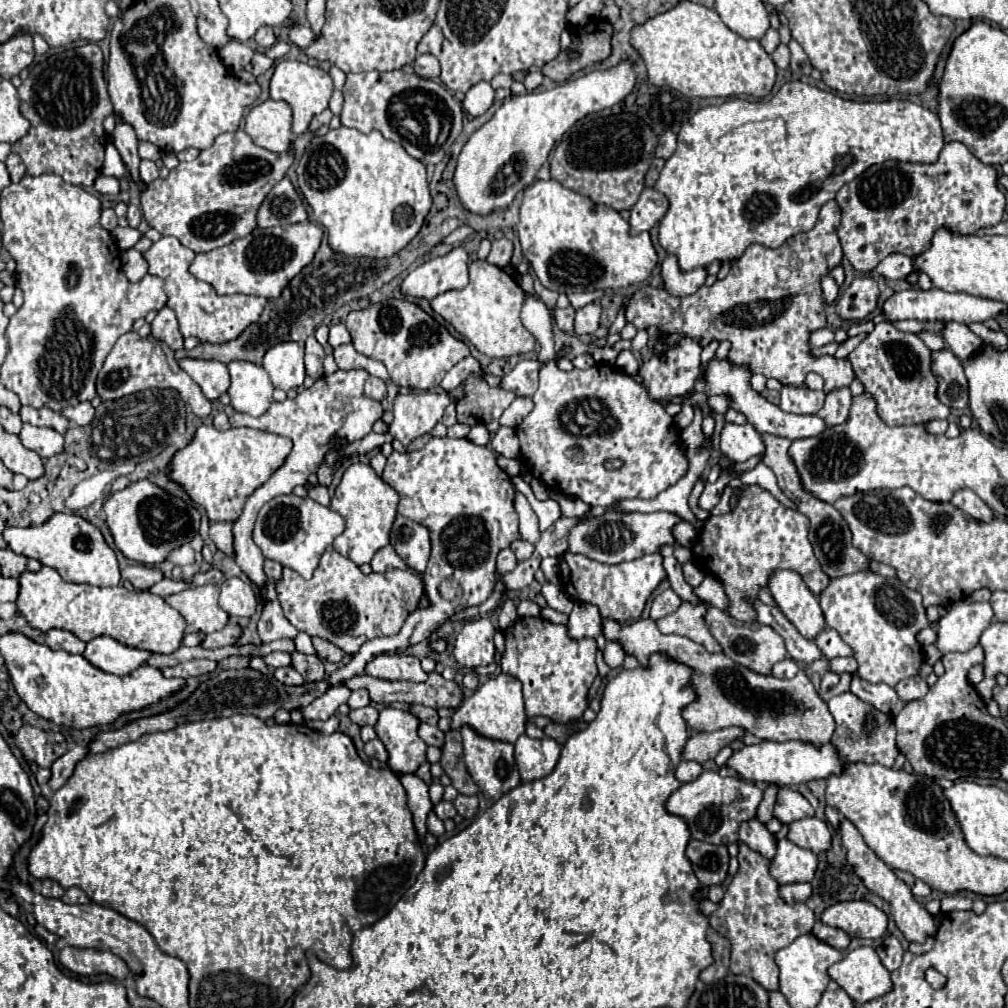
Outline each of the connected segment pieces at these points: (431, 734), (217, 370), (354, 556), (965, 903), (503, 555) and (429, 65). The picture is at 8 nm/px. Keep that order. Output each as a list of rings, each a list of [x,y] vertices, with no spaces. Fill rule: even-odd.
[[[420,723],[418,735],[420,735],[420,739],[422,739],[426,745],[442,747],[442,743],[444,743],[444,731],[440,731],[438,727],[428,725],[428,723]]]
[[[180,359],[178,365],[200,385],[202,393],[210,401],[216,401],[220,395],[228,391],[230,375],[224,363],[204,361],[204,359]]]
[[[352,463],[344,475],[342,475],[342,481],[340,485],[336,487],[336,493],[332,497],[332,503],[330,503],[330,509],[340,513],[346,521],[346,529],[342,535],[338,535],[334,539],[334,549],[352,559],[356,565],[364,565],[364,563],[370,563],[372,561],[372,555],[380,549],[380,547],[386,547],[388,545],[388,539],[390,539],[390,529],[392,529],[392,523],[394,523],[394,517],[396,517],[396,505],[398,505],[398,493],[386,485],[370,465],[364,465],[364,463]]]
[[[946,895],[942,901],[942,911],[956,911],[956,909],[972,909],[972,899],[964,895]]]
[[[502,549],[502,551],[498,553],[496,567],[498,567],[498,573],[500,573],[500,575],[512,571],[512,569],[516,567],[516,557],[514,557],[514,553],[512,553],[510,549]]]
[[[418,55],[414,61],[416,75],[424,79],[438,79],[440,77],[440,63],[434,55]]]

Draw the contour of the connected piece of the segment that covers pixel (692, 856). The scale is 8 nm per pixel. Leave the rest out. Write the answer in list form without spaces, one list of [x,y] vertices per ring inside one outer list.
[[[690,839],[686,847],[686,857],[702,885],[720,885],[728,871],[728,851],[724,845],[712,845],[704,841]]]

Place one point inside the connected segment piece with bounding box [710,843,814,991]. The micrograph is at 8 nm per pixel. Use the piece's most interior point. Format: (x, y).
(758, 923)

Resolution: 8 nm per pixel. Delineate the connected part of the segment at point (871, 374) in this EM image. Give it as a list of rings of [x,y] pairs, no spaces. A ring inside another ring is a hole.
[[[882,321],[872,333],[848,355],[854,375],[876,401],[876,413],[890,425],[914,425],[928,423],[932,419],[948,419],[950,408],[938,401],[938,379],[932,371],[932,351],[914,333],[898,331],[892,323]]]

